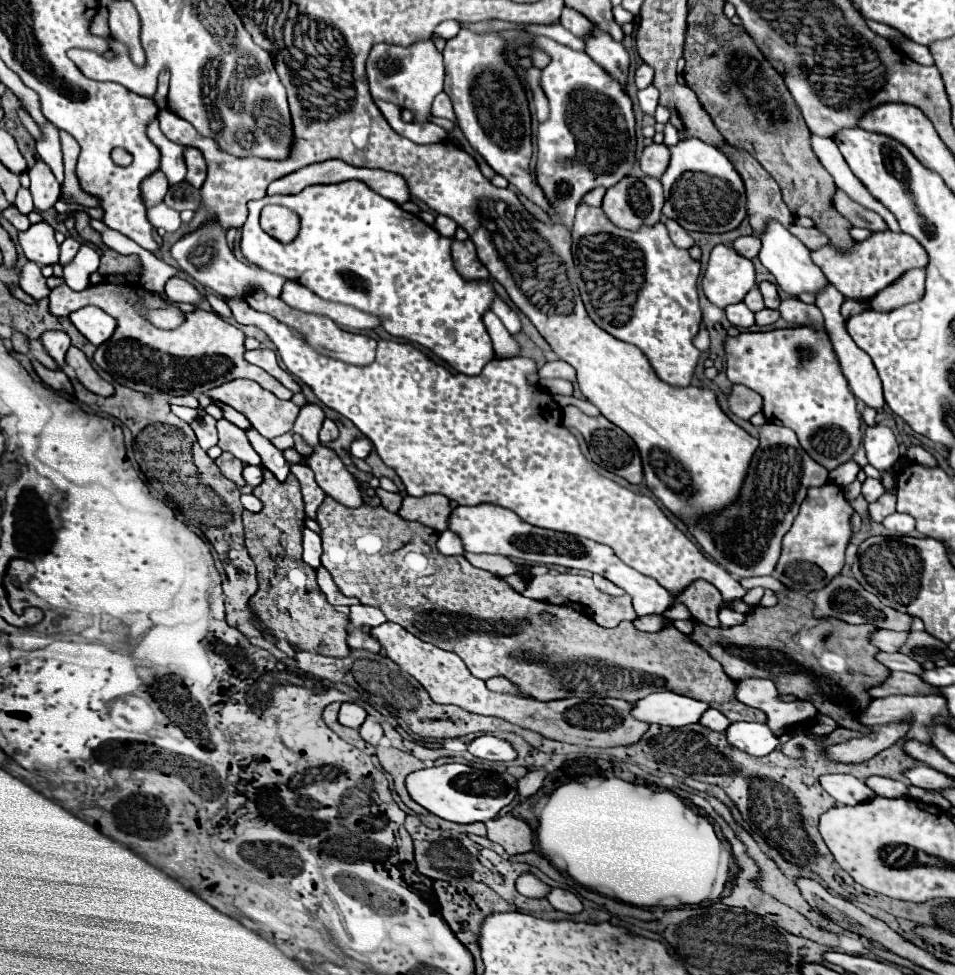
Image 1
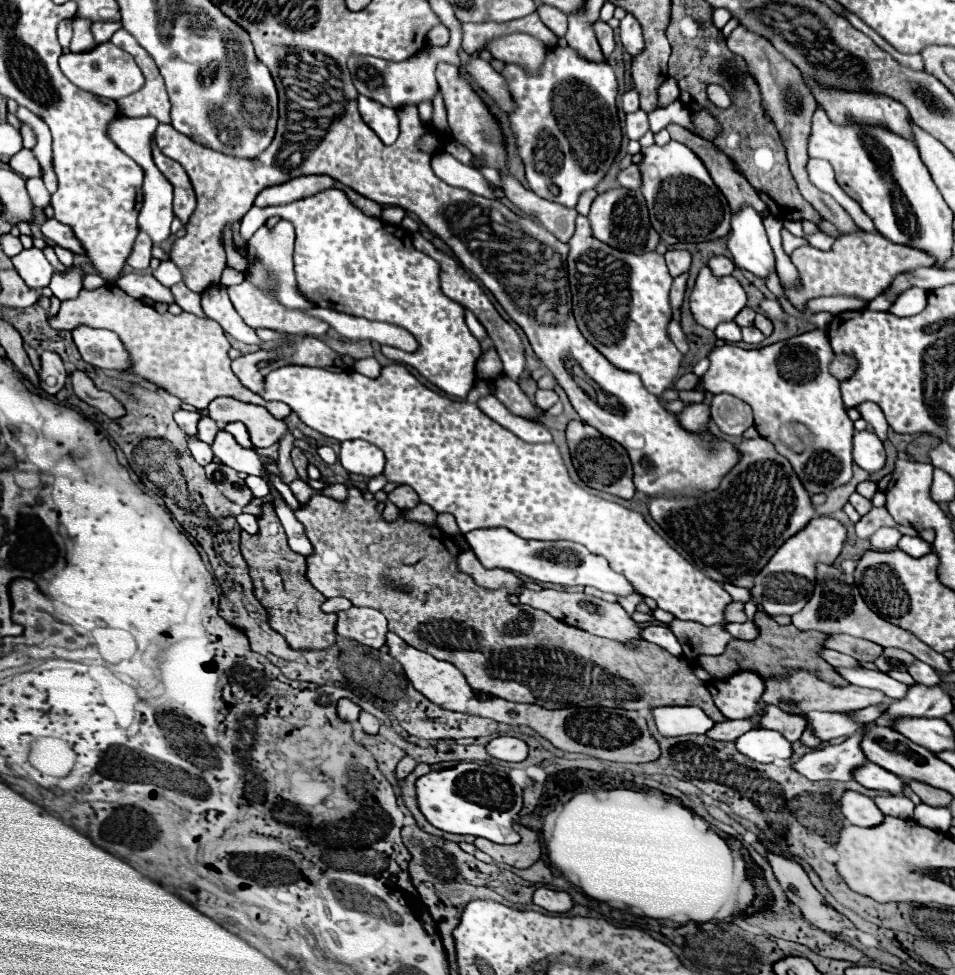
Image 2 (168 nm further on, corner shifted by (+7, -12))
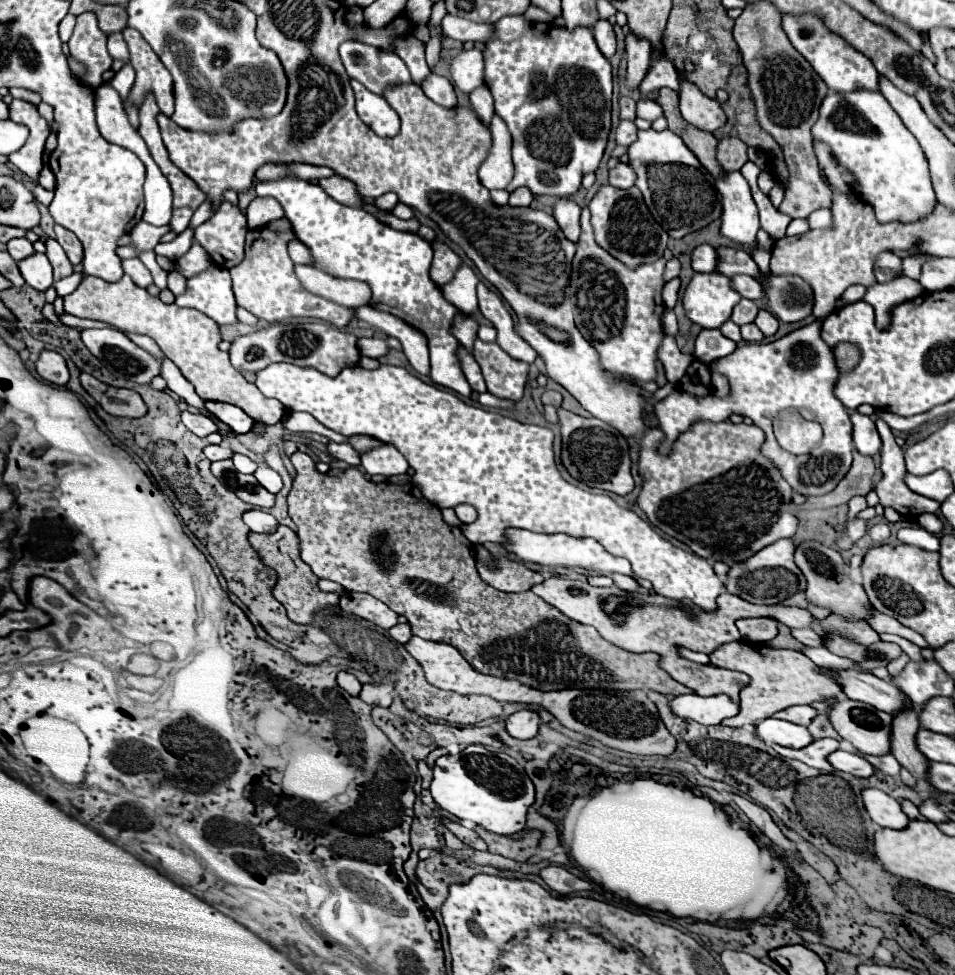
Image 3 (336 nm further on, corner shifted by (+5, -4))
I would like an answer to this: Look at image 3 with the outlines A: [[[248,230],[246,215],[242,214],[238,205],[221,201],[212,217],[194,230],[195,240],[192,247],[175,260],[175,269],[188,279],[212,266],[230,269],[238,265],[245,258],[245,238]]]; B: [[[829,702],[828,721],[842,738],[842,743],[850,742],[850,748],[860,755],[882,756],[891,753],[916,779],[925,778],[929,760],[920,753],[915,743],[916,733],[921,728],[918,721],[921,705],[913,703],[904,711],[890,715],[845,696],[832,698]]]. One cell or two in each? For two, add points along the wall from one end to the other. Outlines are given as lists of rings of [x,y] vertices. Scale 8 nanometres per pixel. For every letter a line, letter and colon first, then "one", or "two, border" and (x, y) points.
A: two, border (194, 240), (209, 253), (215, 265)
B: two, border (892, 715), (889, 739), (890, 752)

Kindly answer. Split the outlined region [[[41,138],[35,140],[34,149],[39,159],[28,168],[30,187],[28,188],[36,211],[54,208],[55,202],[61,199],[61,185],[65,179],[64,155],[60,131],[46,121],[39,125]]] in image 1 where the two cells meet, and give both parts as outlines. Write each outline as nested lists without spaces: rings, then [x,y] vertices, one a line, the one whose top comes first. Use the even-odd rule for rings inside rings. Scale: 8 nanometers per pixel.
[[[51,121],[40,124],[39,130],[41,130],[41,138],[35,140],[33,151],[37,152],[40,160],[48,164],[59,185],[62,185],[65,169],[60,131]]]
[[[37,159],[34,166],[27,171],[30,178],[28,188],[36,211],[54,208],[55,202],[61,199],[61,185],[46,162]]]

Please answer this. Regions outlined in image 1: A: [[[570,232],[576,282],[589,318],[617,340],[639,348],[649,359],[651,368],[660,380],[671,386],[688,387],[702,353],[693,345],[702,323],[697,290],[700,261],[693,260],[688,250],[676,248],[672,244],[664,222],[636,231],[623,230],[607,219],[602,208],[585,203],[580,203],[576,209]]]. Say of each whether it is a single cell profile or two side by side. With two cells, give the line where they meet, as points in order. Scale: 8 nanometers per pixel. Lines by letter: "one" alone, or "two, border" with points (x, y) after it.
A: one

